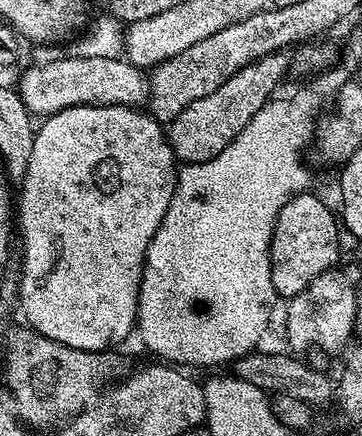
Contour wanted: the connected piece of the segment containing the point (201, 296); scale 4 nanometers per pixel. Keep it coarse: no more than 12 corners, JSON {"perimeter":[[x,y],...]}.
{"perimeter":[[332,66],[179,169],[138,336],[172,366],[261,347],[282,206]]}

